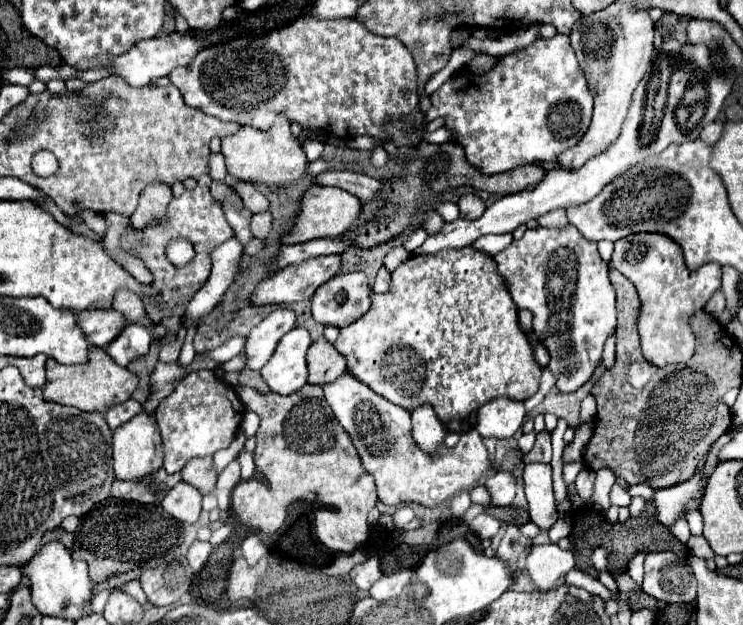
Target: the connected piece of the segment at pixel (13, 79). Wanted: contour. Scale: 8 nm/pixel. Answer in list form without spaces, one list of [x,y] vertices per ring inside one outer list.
[[[11,69],[11,71],[7,71],[5,73],[5,83],[13,83],[13,85],[29,85],[33,79],[35,79],[35,75],[33,75],[33,71],[29,71],[29,69]]]

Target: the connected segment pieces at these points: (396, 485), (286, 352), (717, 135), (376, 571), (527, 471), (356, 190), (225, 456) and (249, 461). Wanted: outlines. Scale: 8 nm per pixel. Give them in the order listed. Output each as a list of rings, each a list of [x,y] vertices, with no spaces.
[[[343,373],[341,379],[329,383],[323,391],[339,425],[351,437],[361,465],[375,477],[379,501],[385,505],[419,503],[423,507],[437,507],[459,491],[469,489],[493,467],[483,437],[475,429],[461,433],[457,447],[443,447],[437,455],[425,455],[411,437],[411,413],[381,399],[381,395],[375,395],[375,391],[357,383],[353,375]]]
[[[295,327],[281,337],[273,357],[261,367],[261,377],[273,393],[291,395],[307,383],[305,353],[309,345],[309,333],[301,327]]]
[[[713,121],[713,123],[705,125],[701,131],[701,139],[705,139],[711,145],[717,143],[721,139],[721,135],[723,135],[723,123],[721,121]]]
[[[371,555],[365,563],[357,565],[351,571],[351,579],[361,591],[367,591],[379,577],[381,577],[381,567],[379,567],[379,557],[377,555]]]
[[[545,463],[523,467],[523,487],[529,501],[529,515],[541,531],[549,531],[557,521],[557,507],[553,497],[551,469]]]
[[[327,169],[323,173],[319,173],[315,179],[313,179],[315,185],[333,185],[333,187],[339,187],[347,193],[353,193],[357,199],[361,199],[363,203],[365,201],[371,201],[379,191],[381,191],[381,181],[379,179],[373,179],[365,173],[353,173],[353,171],[333,171],[333,169]]]
[[[239,429],[233,443],[227,449],[219,450],[213,455],[213,467],[219,474],[233,460],[236,459],[238,452],[243,448],[246,441],[245,434]]]
[[[242,451],[239,453],[237,461],[239,462],[241,467],[241,479],[250,479],[255,473],[253,453]]]

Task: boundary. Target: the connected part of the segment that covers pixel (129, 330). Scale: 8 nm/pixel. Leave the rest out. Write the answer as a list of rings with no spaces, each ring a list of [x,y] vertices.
[[[133,323],[125,327],[125,331],[121,331],[121,335],[113,343],[109,343],[107,353],[117,365],[127,367],[131,361],[145,357],[149,353],[149,345],[151,345],[151,331],[139,323]]]

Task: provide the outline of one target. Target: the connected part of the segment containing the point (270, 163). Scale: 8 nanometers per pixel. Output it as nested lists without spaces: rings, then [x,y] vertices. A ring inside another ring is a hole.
[[[283,115],[269,131],[257,131],[249,125],[243,125],[241,131],[223,139],[221,153],[225,157],[227,173],[231,177],[245,183],[265,183],[267,187],[287,187],[299,183],[307,167],[305,153],[301,145],[291,137],[289,123]]]

